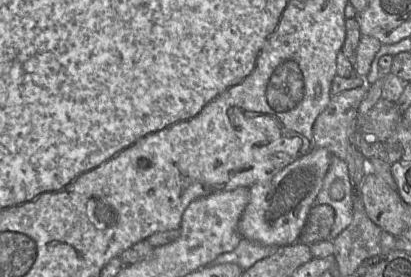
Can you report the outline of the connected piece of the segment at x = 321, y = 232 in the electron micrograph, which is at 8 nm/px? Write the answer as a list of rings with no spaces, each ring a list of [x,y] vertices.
[[[313,205],[298,241],[311,246],[328,240],[334,217],[334,209],[330,205]]]

